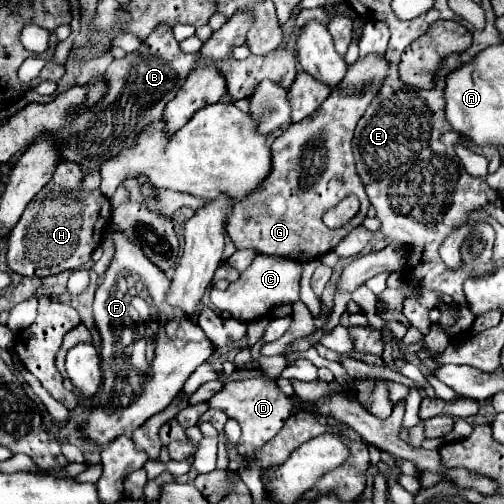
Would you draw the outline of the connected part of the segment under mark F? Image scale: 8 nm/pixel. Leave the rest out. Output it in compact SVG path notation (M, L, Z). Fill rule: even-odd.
M112 223L104 233L104 239L106 237L114 243L114 257L94 299L94 325L102 337L100 357L104 385L94 411L80 425L82 437L100 449L116 437L132 433L146 419L166 409L196 367L216 353L216 347L196 323L176 321L176 317L172 317L172 307L166 301L166 289L170 285L166 273L160 271L134 241L114 229ZM138 343L144 343L144 353L138 363L132 363L130 353Z

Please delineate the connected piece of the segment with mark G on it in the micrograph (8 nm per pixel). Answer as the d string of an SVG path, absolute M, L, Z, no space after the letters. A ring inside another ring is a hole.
M358 59L348 67L344 77L344 83L358 83L358 89L342 85L336 89L336 93L328 95L328 99L312 117L306 117L300 123L292 123L278 139L274 139L272 173L256 195L234 203L232 215L228 219L226 231L236 249L254 249L264 255L280 255L304 263L332 251L352 227L362 223L370 201L366 197L364 183L358 181L350 141L354 137L356 123L364 115L364 109L370 105L372 97L376 97L386 71L386 59ZM348 193L356 193L360 199L360 211L348 225L340 229L328 229L322 223L324 211L334 207Z

